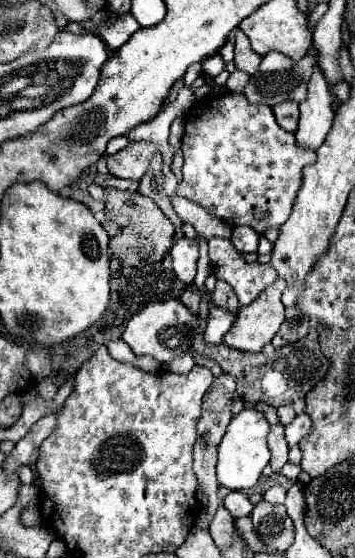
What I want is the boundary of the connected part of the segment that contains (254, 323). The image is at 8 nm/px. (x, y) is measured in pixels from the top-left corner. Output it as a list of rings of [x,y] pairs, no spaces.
[[[276,278],[252,304],[242,306],[232,330],[224,336],[224,344],[242,352],[262,352],[284,322],[284,306],[280,302],[284,290],[284,278]]]

